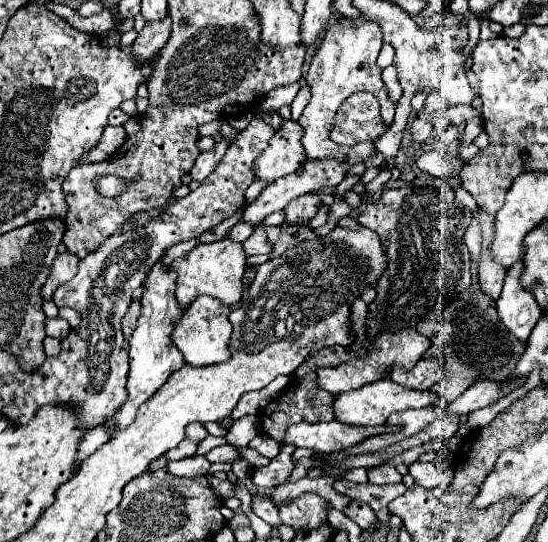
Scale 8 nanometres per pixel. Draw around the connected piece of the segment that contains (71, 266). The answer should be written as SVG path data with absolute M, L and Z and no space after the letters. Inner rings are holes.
M71 251L57 253L55 263L51 265L51 275L47 277L47 283L43 285L43 291L41 291L43 299L51 299L51 297L53 297L53 291L55 291L59 285L63 285L63 283L67 283L69 279L75 277L75 273L77 273L77 263L79 263L79 259L77 259Z

